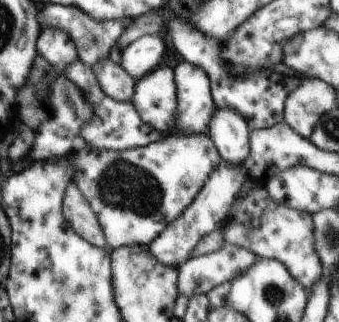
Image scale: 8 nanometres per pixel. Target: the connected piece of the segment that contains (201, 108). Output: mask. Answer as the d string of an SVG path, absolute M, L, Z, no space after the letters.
M181 61L175 69L178 113L176 127L169 134L208 133L208 123L216 105L206 71L188 61Z

